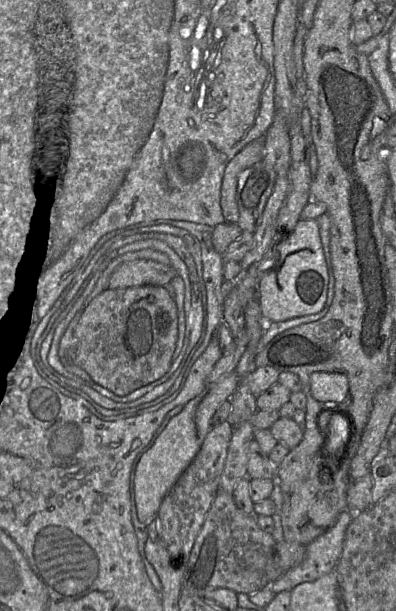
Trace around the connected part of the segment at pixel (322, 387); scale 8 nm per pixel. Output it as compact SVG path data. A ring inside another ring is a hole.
M317 371L310 376L311 395L321 403L343 402L348 388L348 379L343 373Z

